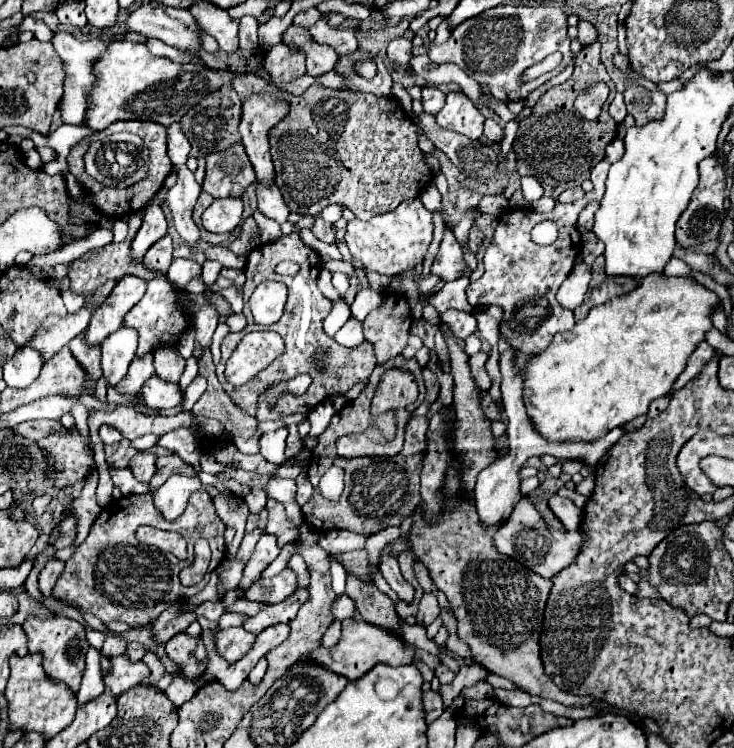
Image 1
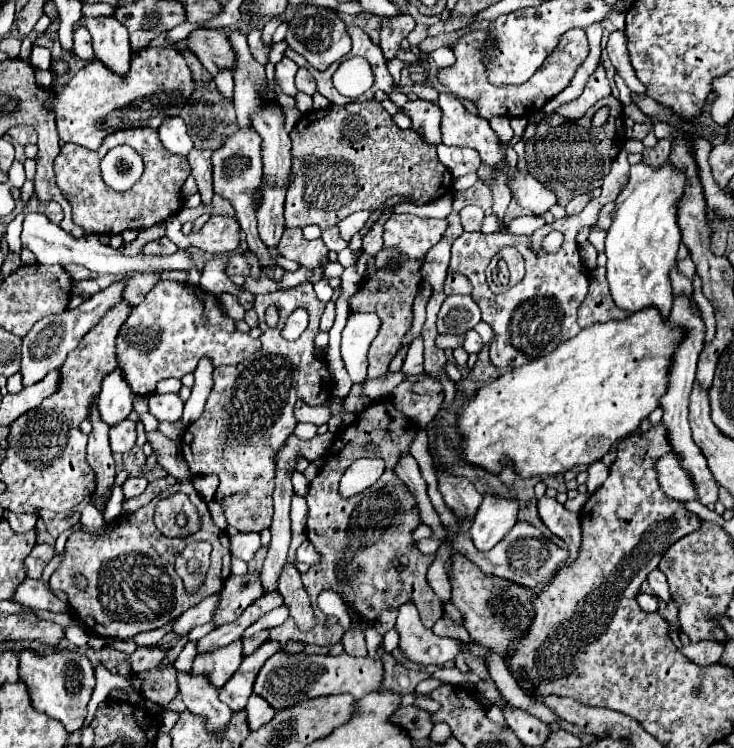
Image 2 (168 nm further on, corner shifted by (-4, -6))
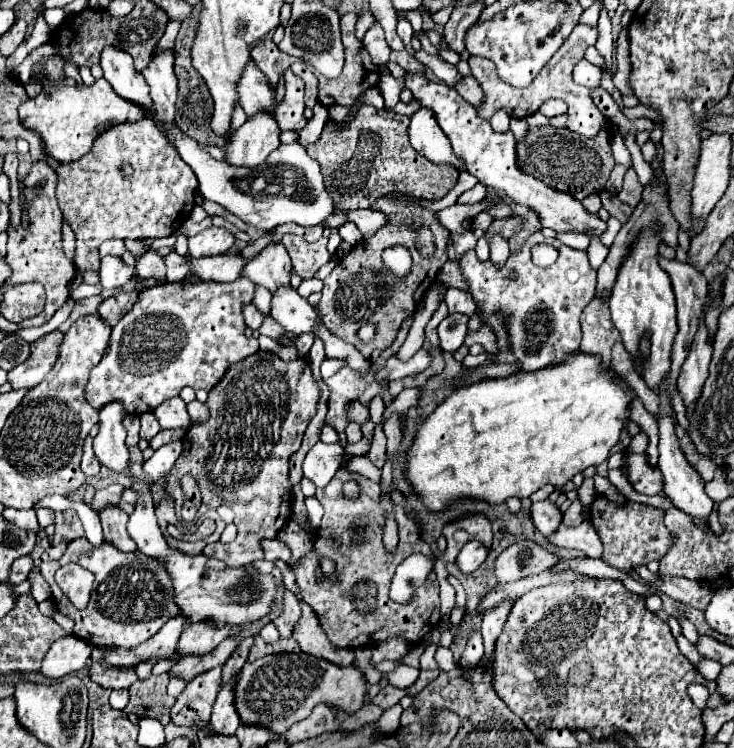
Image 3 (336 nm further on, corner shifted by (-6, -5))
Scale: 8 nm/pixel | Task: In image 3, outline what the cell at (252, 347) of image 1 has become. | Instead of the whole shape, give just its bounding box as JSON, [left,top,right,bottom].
[85,277,259,415]

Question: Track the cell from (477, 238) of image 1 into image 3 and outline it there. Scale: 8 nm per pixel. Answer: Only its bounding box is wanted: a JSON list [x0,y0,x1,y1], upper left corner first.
[461,233,597,371]

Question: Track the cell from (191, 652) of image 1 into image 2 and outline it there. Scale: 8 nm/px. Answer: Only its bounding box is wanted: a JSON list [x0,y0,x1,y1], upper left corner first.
[177,672,231,732]

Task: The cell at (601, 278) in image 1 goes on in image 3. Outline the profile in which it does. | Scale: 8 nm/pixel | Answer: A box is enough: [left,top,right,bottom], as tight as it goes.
[581,301,619,369]

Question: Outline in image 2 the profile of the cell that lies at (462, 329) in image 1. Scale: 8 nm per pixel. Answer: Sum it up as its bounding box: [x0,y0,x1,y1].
[461,330,483,354]

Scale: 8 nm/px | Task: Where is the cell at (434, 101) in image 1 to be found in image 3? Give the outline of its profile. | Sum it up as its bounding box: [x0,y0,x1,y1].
[409,109,465,171]

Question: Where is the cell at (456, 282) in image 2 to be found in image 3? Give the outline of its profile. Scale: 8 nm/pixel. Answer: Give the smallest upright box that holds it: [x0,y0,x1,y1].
[445,287,475,315]

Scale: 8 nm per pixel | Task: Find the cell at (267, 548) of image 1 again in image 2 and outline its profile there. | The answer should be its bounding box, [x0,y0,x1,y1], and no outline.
[213,572,263,626]

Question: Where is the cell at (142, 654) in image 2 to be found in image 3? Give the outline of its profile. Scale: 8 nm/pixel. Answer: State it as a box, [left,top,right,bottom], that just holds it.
[89,663,137,689]

